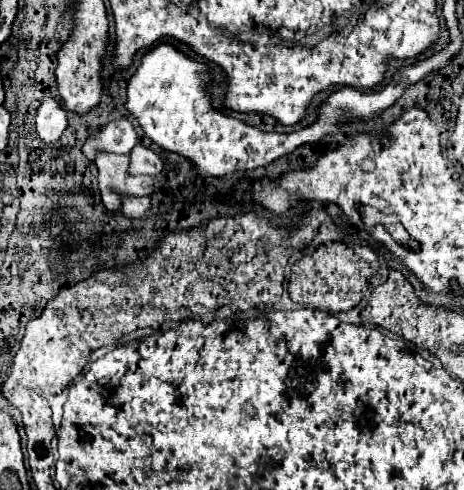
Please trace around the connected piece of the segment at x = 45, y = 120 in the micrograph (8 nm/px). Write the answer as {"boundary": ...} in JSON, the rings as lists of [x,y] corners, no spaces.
{"boundary":[[[50,94],[42,100],[38,114],[36,114],[36,134],[42,142],[54,144],[66,130],[68,120],[66,120],[66,110],[64,106],[52,98]]]}

